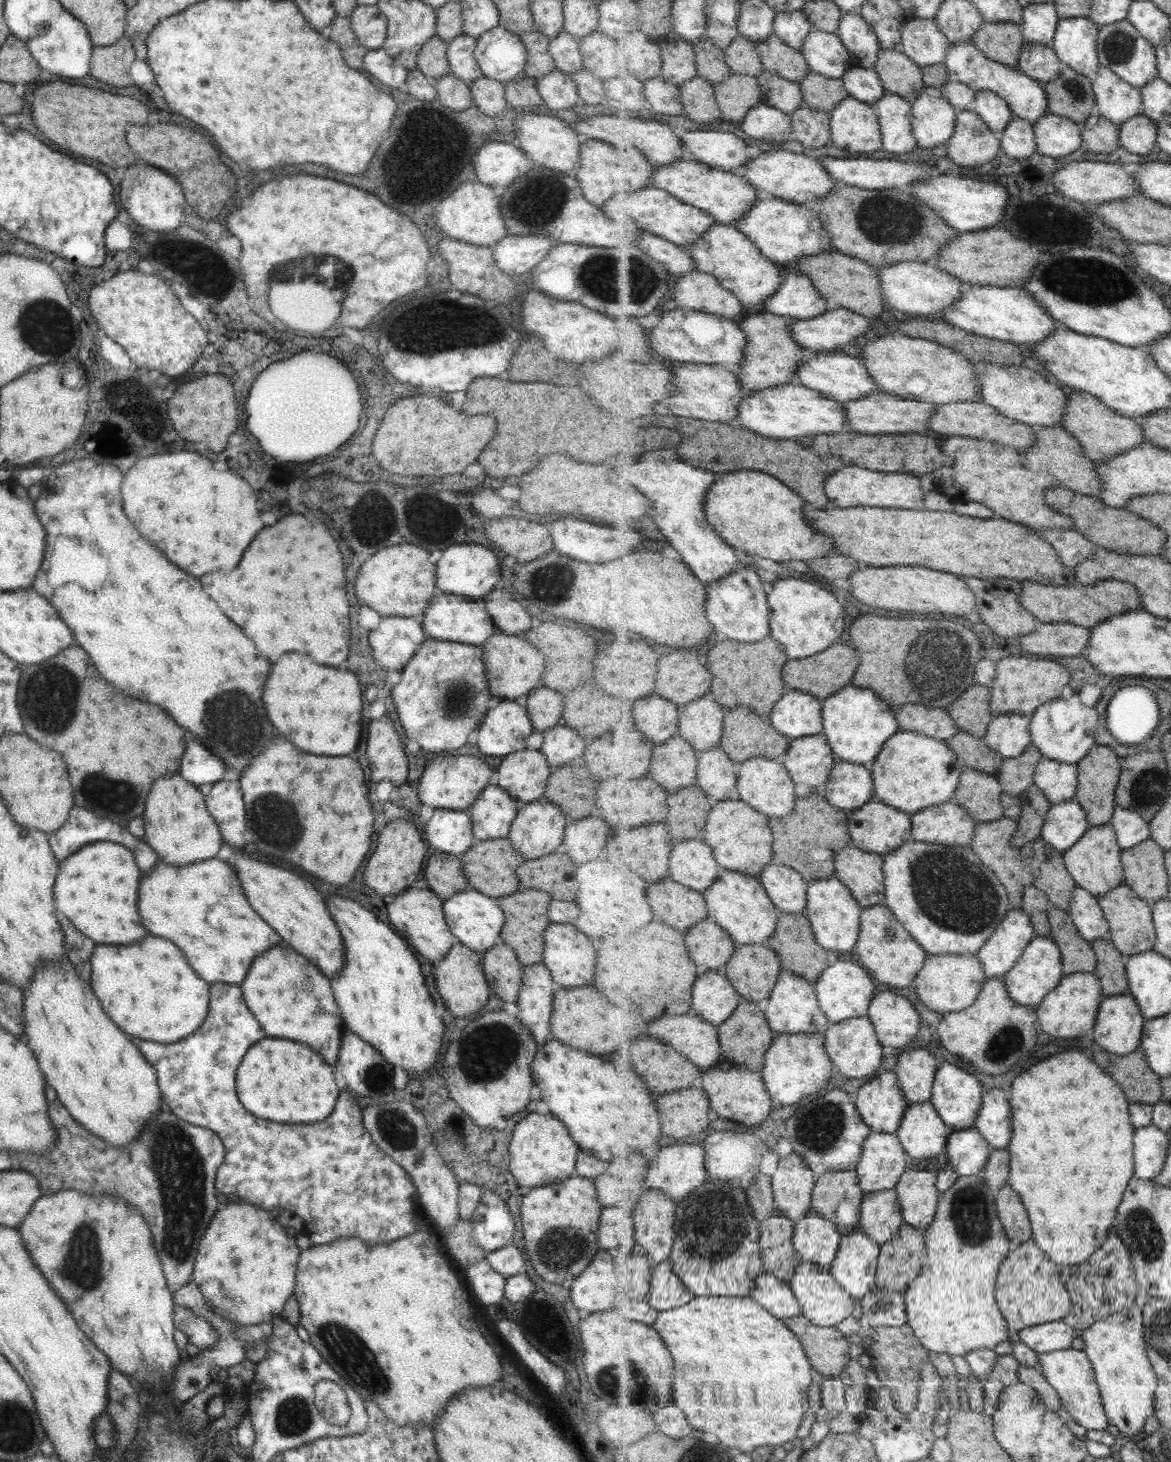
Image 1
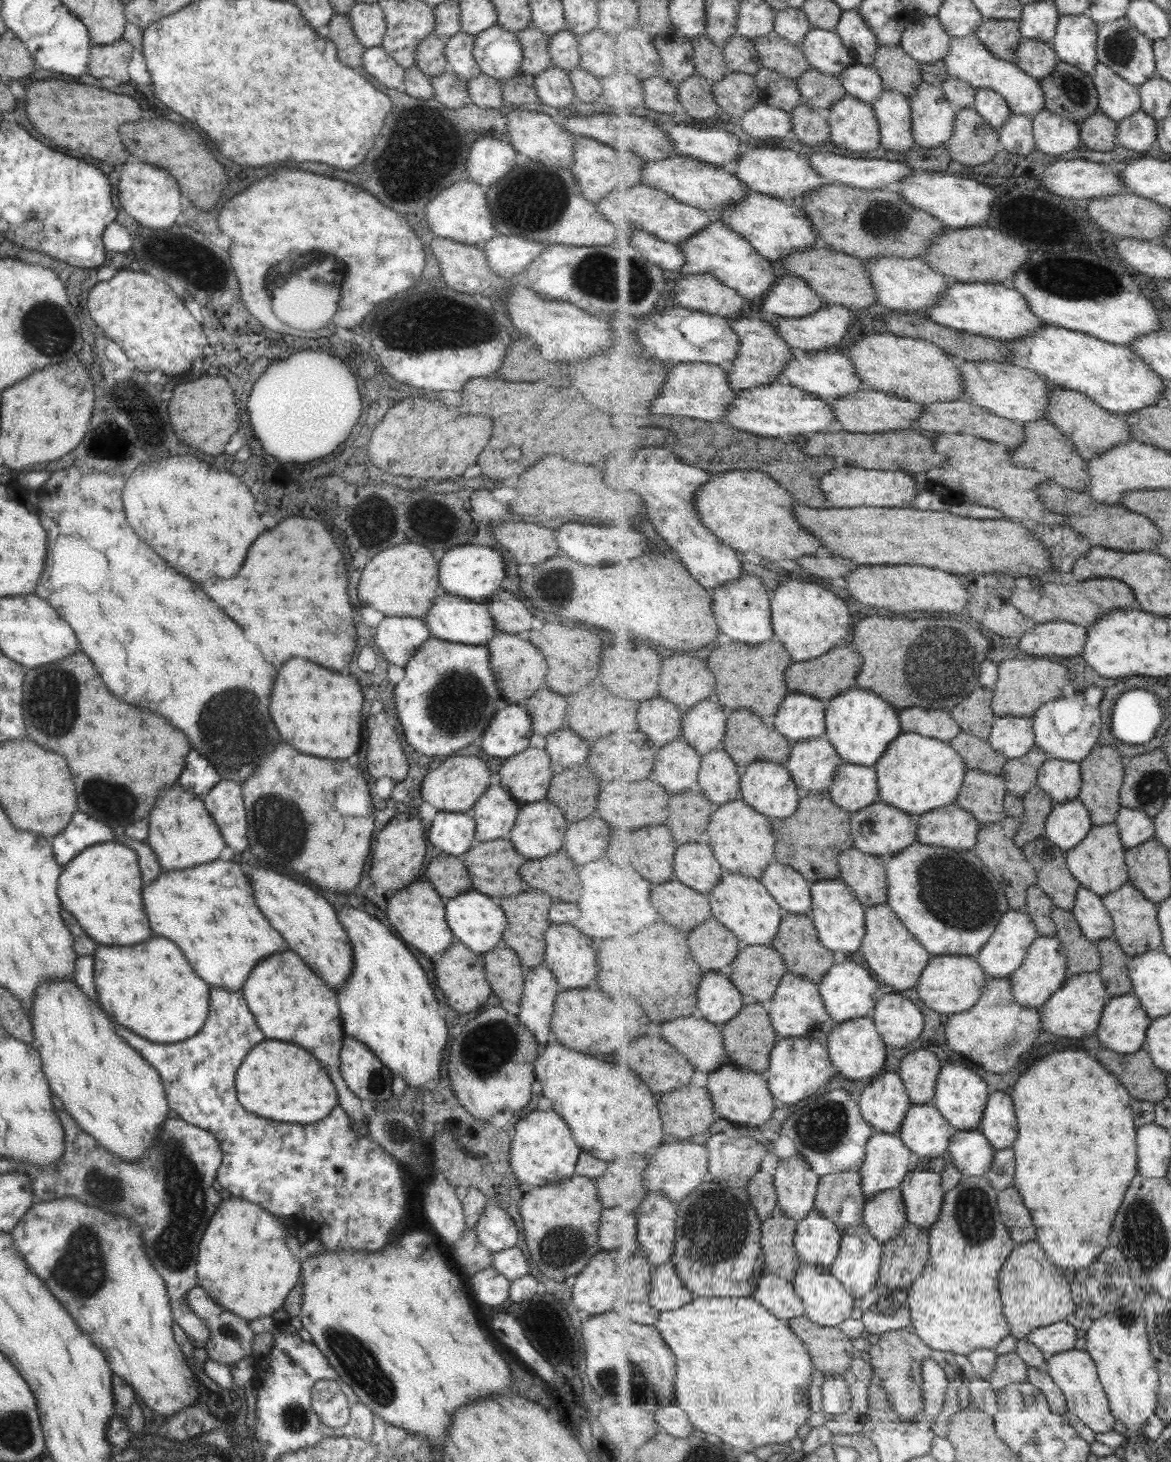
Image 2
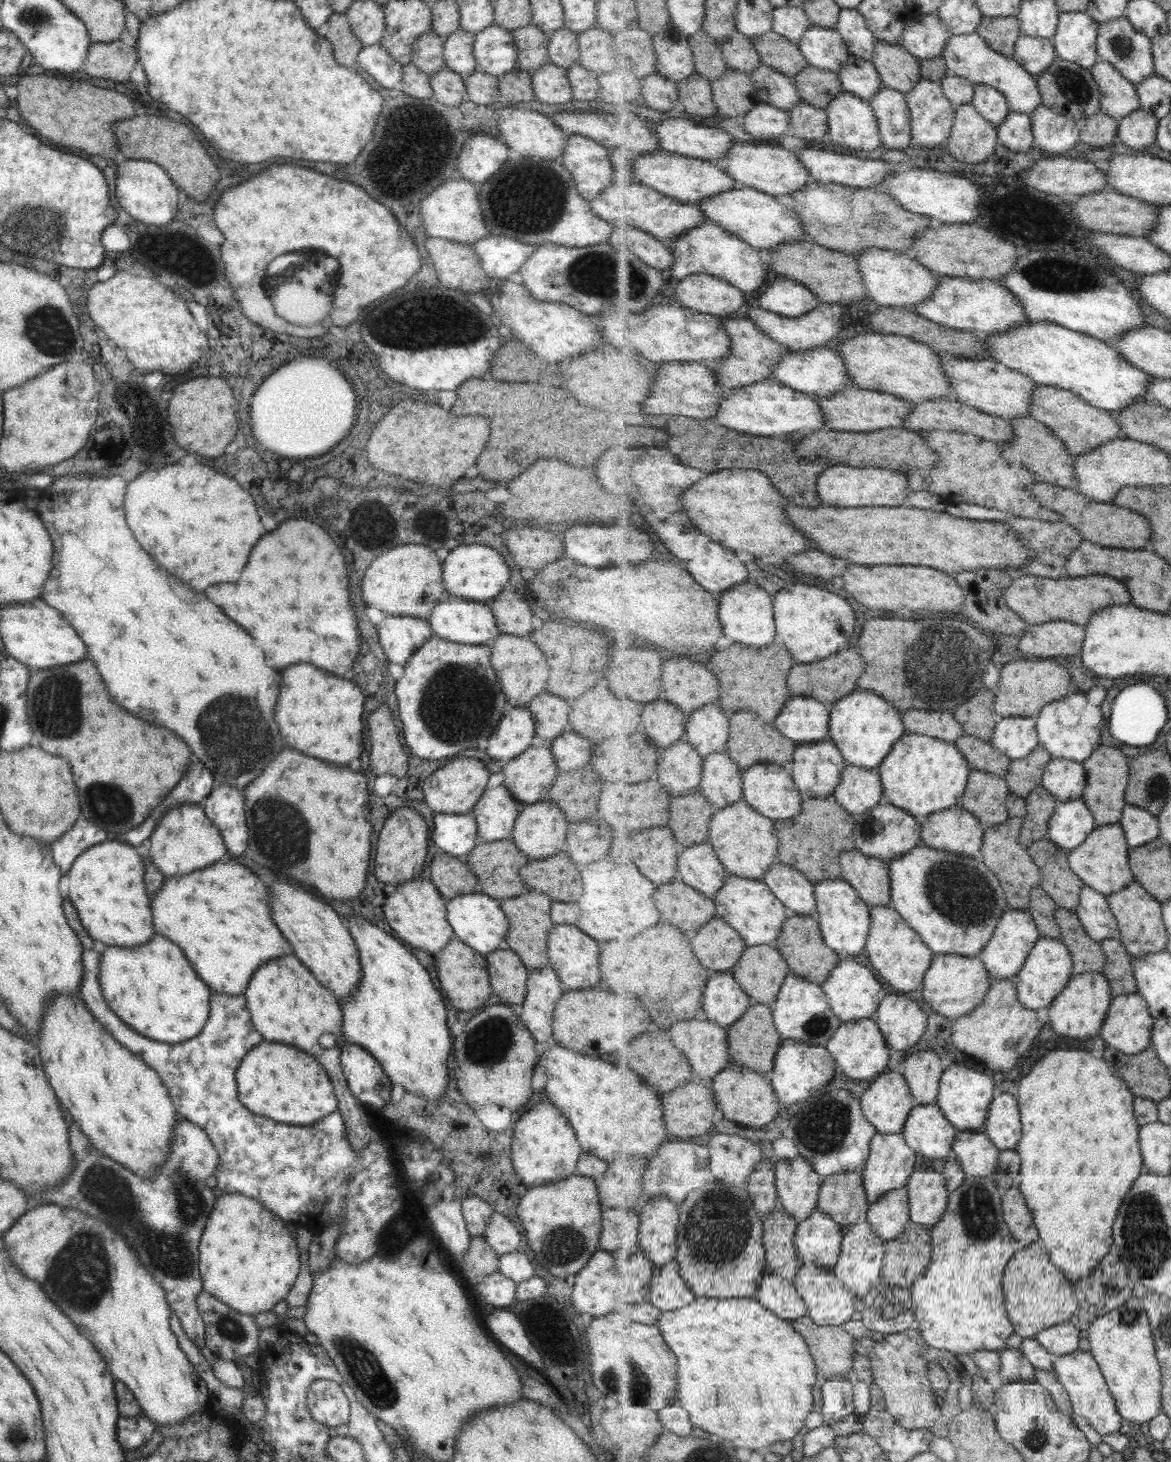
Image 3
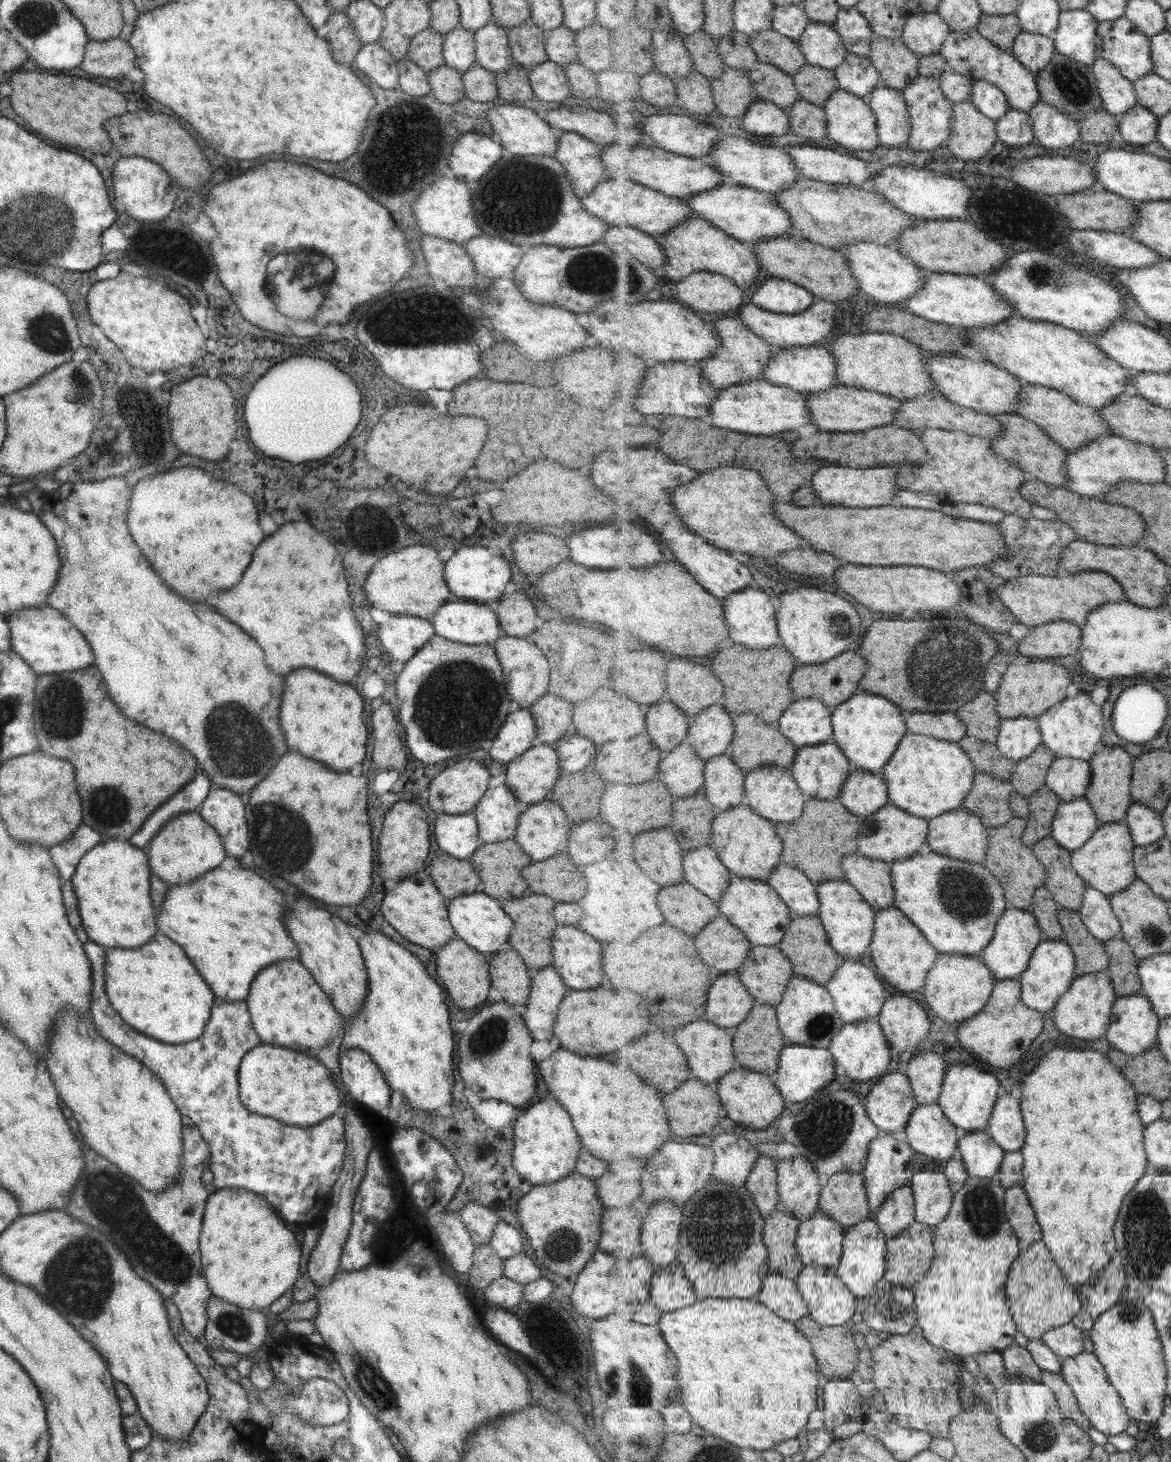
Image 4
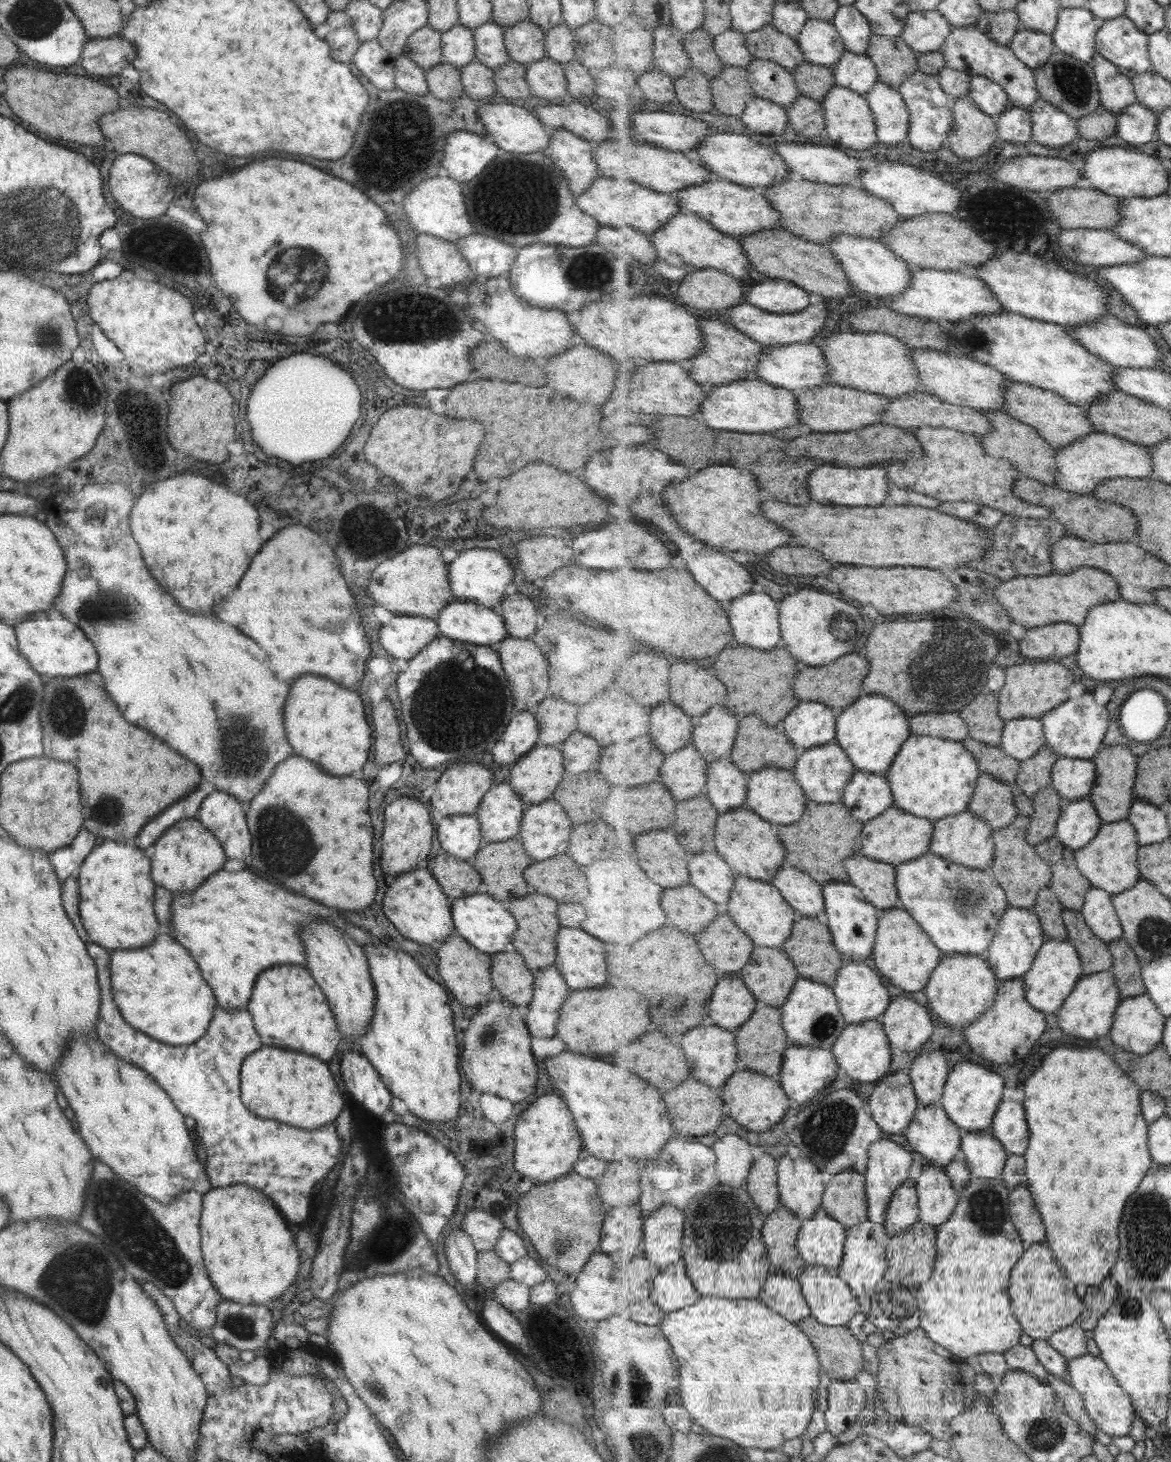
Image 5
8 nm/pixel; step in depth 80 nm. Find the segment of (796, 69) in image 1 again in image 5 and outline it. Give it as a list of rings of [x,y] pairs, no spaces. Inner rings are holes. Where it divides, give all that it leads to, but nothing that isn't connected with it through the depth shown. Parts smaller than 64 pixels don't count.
[[[773,24],[760,31],[749,33],[747,43],[749,52],[755,58],[778,62],[792,72],[807,61],[797,38],[777,30]]]

